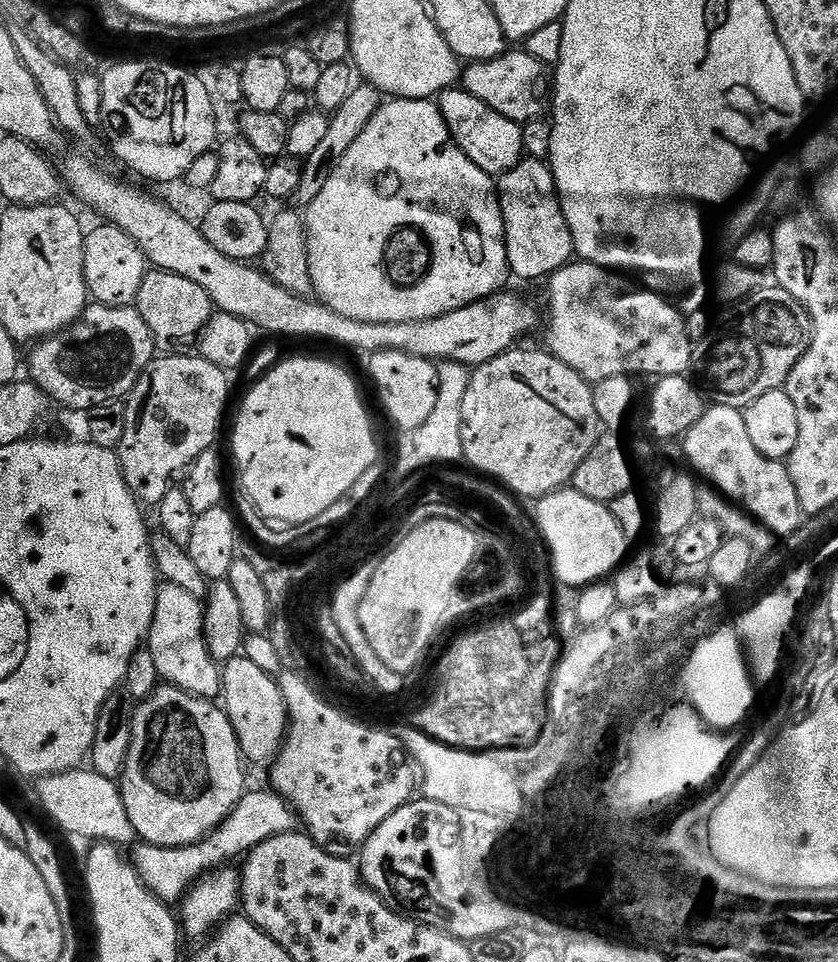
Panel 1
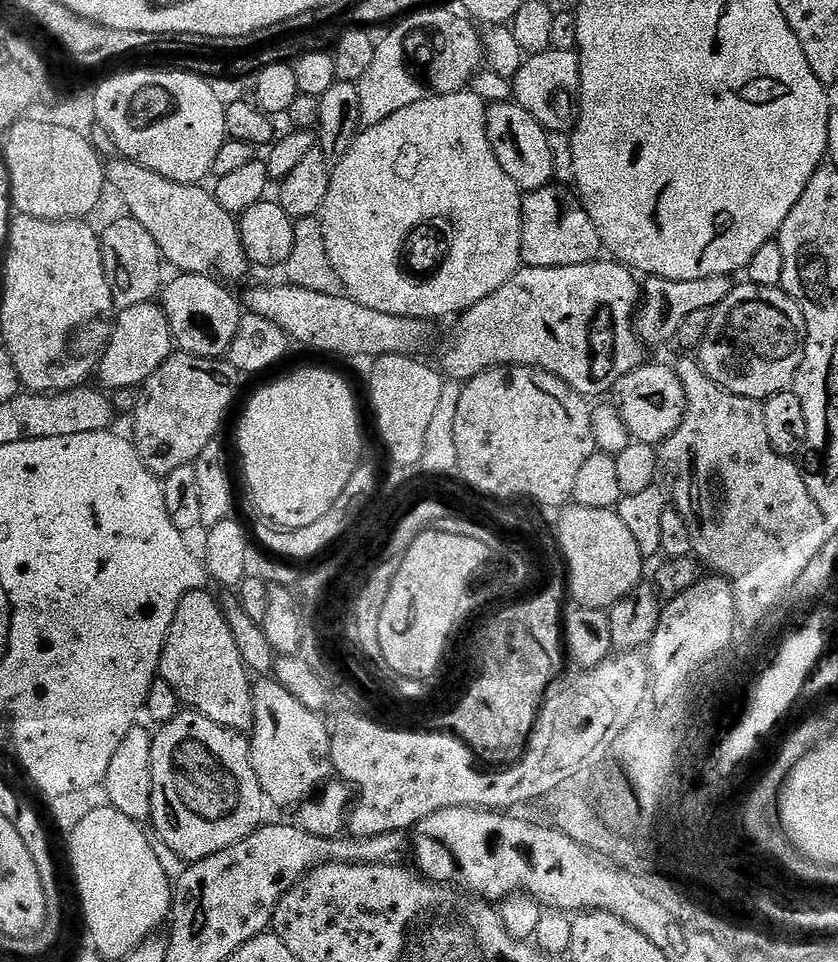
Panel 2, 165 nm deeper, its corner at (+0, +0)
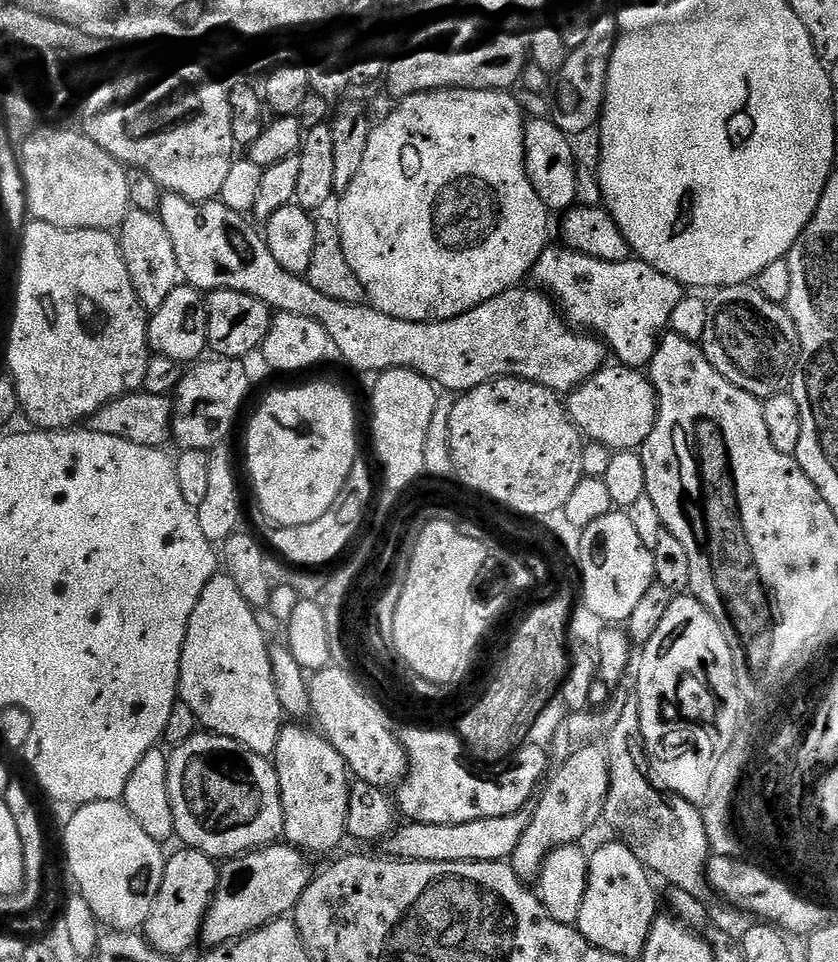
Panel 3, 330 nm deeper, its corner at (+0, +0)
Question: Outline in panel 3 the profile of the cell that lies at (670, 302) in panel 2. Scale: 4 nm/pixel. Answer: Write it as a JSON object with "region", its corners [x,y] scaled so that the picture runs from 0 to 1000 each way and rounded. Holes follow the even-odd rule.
{"region":[[[672,256],[650,258],[637,287],[649,294],[648,302],[662,313],[679,338],[718,351],[739,377],[760,385],[777,378],[790,346],[802,336],[804,318],[819,307],[804,289],[795,289],[795,285],[765,270],[718,272],[692,262],[679,262]]]}

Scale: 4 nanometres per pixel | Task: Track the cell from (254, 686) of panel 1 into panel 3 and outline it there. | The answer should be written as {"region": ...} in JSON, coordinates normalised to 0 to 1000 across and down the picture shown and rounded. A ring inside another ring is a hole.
{"region":[[[353,751],[338,755],[325,791],[337,830],[340,874],[364,887],[387,888],[396,885],[414,866],[418,804],[390,766],[365,756]]]}

